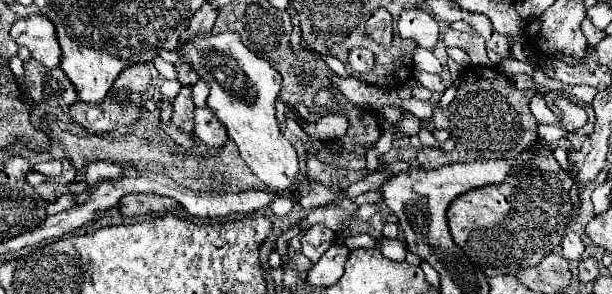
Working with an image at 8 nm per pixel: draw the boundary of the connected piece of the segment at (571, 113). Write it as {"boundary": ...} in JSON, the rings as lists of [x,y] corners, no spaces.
{"boundary":[[[565,97],[557,98],[555,100],[555,105],[562,112],[560,124],[564,126],[564,130],[566,130],[566,132],[576,132],[576,130],[580,130],[580,128],[586,124],[586,118],[588,118],[588,116],[586,116],[584,108],[576,106],[576,104]]]}

